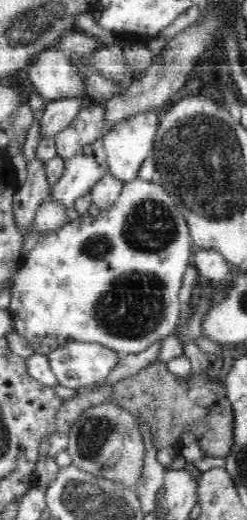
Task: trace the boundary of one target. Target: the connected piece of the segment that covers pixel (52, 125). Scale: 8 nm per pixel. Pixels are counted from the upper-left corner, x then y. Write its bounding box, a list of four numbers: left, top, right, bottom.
[40,97,82,138]

